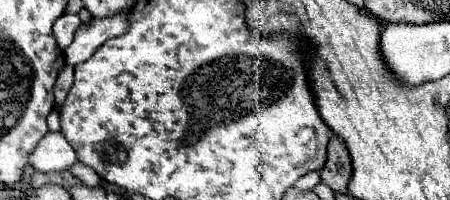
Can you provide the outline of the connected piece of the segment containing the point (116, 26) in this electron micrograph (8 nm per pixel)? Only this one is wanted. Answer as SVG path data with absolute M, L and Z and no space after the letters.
M110 16L110 18L92 18L88 24L80 24L74 32L72 44L64 50L66 64L76 66L86 62L98 46L102 46L108 38L120 36L128 30L126 16Z

